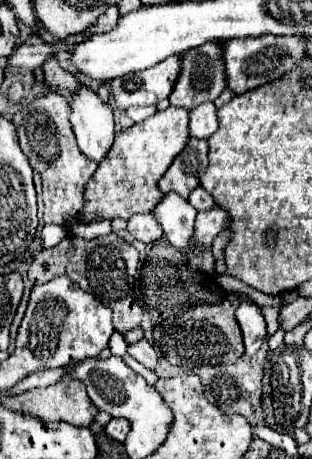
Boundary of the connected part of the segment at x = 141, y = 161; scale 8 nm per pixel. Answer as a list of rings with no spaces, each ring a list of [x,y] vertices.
[[[170,106],[162,112],[156,112],[152,118],[122,130],[122,134],[116,136],[112,150],[100,162],[98,170],[86,186],[88,204],[82,212],[82,220],[92,222],[96,216],[128,220],[132,214],[150,212],[152,206],[162,198],[162,192],[158,190],[160,176],[168,170],[172,160],[190,140],[188,114],[190,112],[186,108]]]

